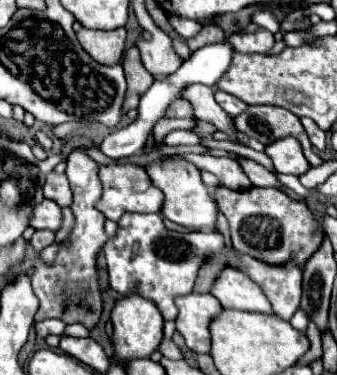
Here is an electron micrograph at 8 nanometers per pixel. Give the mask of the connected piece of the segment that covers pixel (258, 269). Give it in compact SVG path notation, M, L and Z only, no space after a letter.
M234 249L228 251L228 263L240 271L246 271L262 287L278 317L284 317L288 321L298 311L302 271L296 265L264 265L262 261L252 259L248 255L238 255Z

